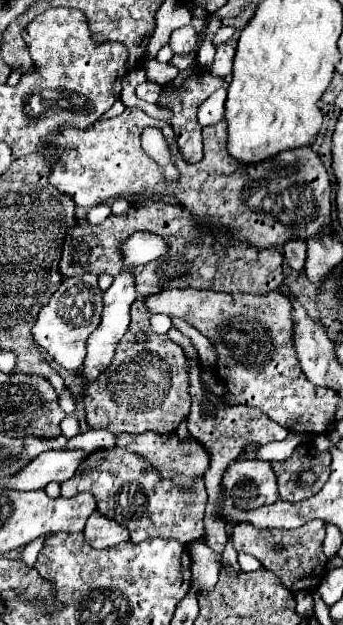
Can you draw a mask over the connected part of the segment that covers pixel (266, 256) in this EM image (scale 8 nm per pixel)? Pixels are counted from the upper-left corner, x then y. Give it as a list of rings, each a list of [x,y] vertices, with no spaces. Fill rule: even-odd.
[[[142,199],[132,201],[130,211],[124,217],[110,215],[102,225],[92,227],[88,223],[76,225],[68,231],[64,241],[64,253],[60,261],[60,273],[64,277],[74,277],[86,271],[94,271],[96,275],[108,271],[116,275],[120,265],[120,241],[127,239],[136,231],[148,231],[160,235],[168,243],[168,253],[160,259],[146,263],[144,267],[134,269],[136,291],[146,297],[158,293],[162,289],[172,287],[194,287],[194,289],[212,289],[224,293],[240,293],[240,295],[266,295],[278,291],[284,285],[284,269],[282,269],[282,253],[274,247],[256,249],[244,243],[234,243],[232,239],[222,237],[214,243],[212,235],[200,231],[196,221],[192,221],[190,213],[180,205],[168,205],[160,201]],[[232,255],[232,257],[230,257]]]

